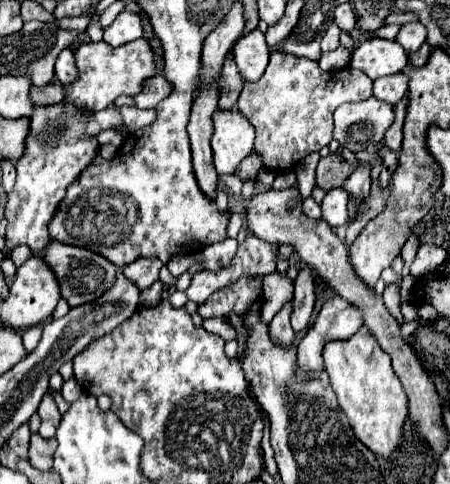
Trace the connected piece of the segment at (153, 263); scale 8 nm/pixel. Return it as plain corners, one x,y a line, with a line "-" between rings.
136,260
122,268
122,274
128,276
130,282
134,282
140,290
150,288
158,280
158,272
162,268
160,260

